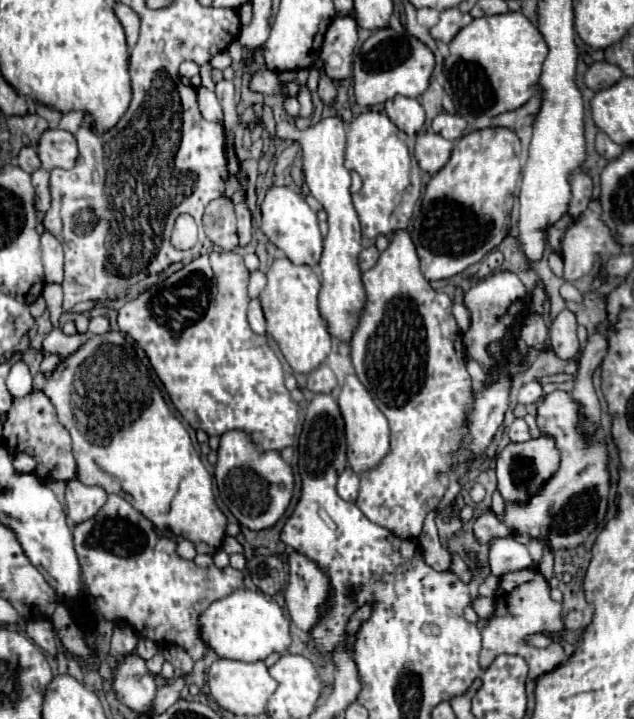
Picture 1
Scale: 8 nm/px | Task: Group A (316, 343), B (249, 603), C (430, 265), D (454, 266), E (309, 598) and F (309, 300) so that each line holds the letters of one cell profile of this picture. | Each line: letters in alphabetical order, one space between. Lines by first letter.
A F
B
C D
E

